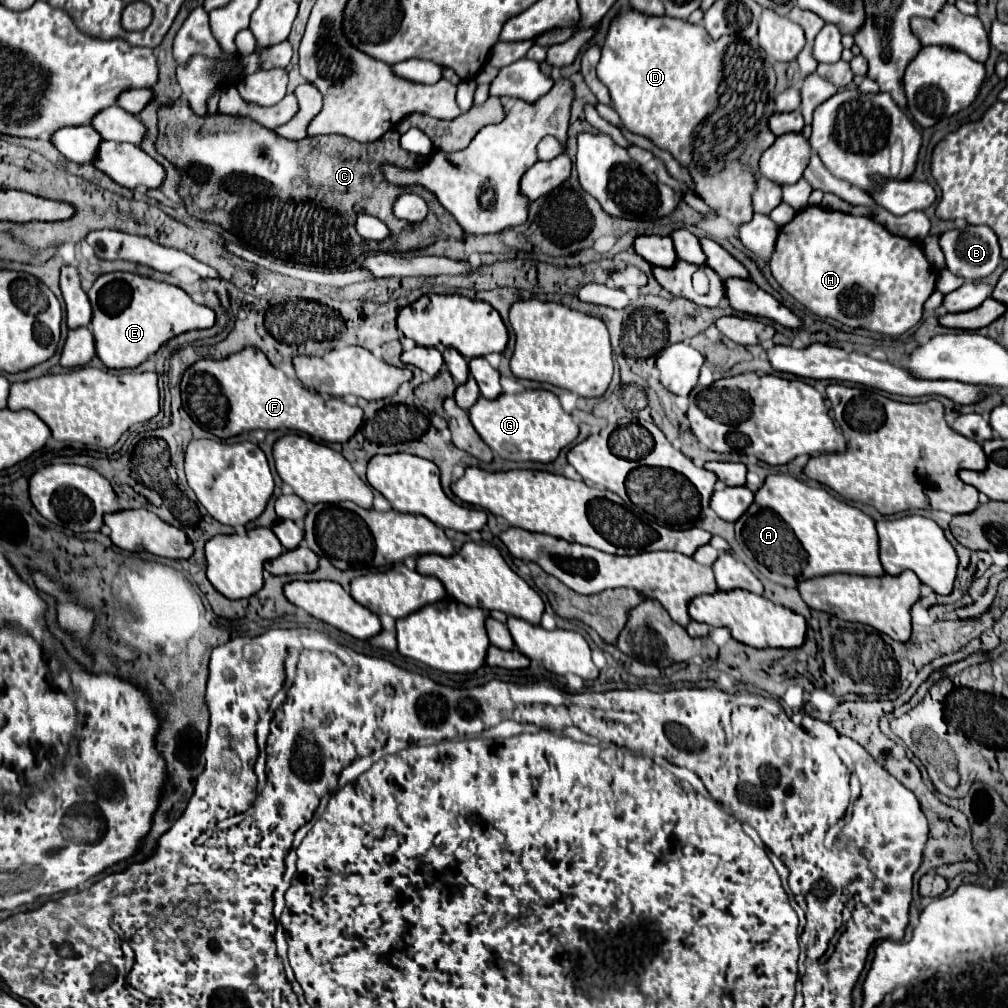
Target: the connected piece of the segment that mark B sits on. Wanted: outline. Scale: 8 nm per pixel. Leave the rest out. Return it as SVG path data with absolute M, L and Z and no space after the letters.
M967 226L963 230L949 230L943 232L939 238L939 244L945 252L947 270L951 270L955 276L961 276L965 280L983 280L987 278L1001 260L1001 248L997 242L997 236L989 226Z

